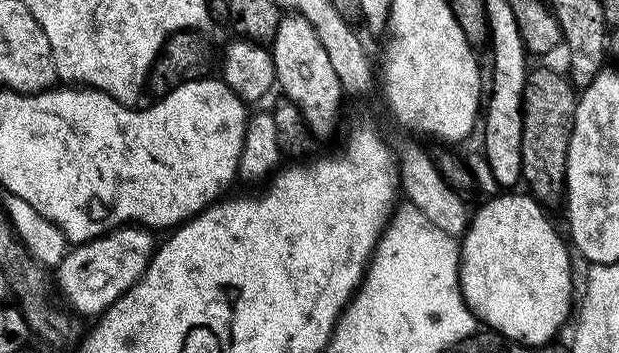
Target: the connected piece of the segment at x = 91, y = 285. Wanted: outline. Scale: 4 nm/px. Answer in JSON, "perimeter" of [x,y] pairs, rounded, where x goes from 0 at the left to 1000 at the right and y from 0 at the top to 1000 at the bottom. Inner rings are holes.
{"perimeter":[[[200,637],[162,677],[116,697],[92,759],[92,824],[108,844],[107,867],[128,898],[158,898],[173,881],[234,773],[254,697],[244,666],[236,643]]]}

